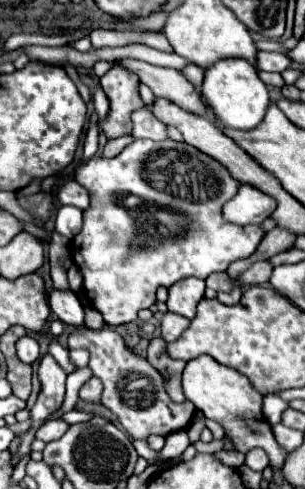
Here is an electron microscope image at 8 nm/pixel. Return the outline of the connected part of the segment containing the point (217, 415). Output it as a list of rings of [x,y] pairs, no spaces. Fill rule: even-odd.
[[[199,356],[189,360],[183,370],[183,390],[187,400],[193,402],[197,410],[223,426],[225,436],[233,442],[235,450],[247,454],[253,448],[263,448],[269,456],[271,470],[283,468],[287,452],[277,444],[271,424],[263,420],[263,396],[249,384],[245,376],[217,364],[211,356]]]

